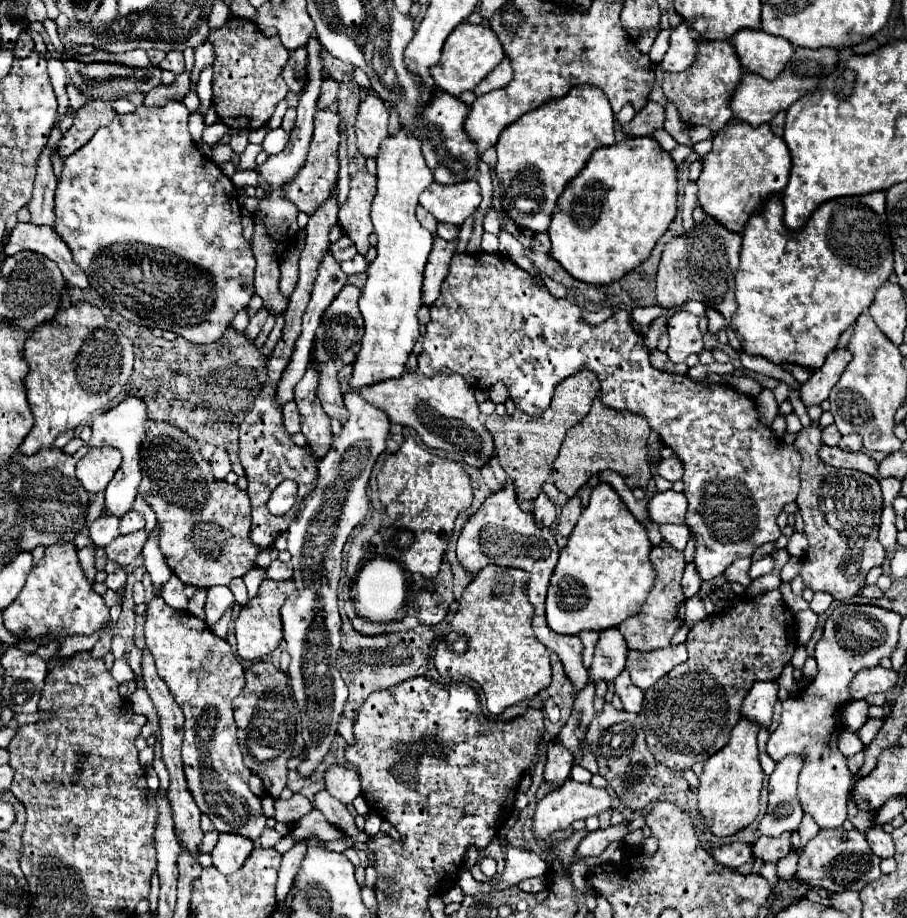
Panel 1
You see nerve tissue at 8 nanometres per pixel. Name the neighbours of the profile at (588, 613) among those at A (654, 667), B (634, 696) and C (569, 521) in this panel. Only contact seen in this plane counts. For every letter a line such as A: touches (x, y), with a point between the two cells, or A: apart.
A: apart
B: apart
C: touches (575, 523)

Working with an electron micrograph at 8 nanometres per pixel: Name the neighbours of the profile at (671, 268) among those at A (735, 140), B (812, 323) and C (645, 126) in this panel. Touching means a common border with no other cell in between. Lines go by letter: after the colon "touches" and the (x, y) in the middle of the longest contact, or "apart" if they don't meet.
A: touches (723, 224)
B: touches (734, 284)
C: apart

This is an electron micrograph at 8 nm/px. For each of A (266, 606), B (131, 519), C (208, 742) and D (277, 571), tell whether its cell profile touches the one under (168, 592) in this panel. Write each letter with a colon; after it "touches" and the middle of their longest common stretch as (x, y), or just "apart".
A: apart
B: apart
C: touches (171, 606)
D: apart

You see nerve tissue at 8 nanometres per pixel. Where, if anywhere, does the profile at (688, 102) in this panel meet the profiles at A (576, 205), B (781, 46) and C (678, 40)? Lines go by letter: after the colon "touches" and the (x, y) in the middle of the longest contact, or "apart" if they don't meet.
A: apart
B: touches (736, 55)
C: touches (690, 64)

